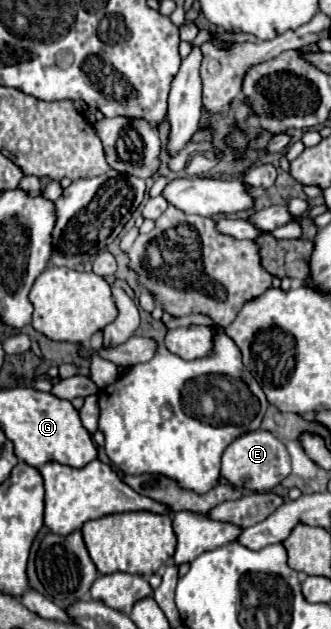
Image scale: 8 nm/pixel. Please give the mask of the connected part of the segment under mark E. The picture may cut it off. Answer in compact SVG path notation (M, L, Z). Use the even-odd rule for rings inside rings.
M252 431L236 437L228 449L222 453L222 477L232 481L234 487L238 489L248 489L248 491L270 491L274 489L284 477L290 475L290 455L284 447L282 441L278 441L270 431Z

